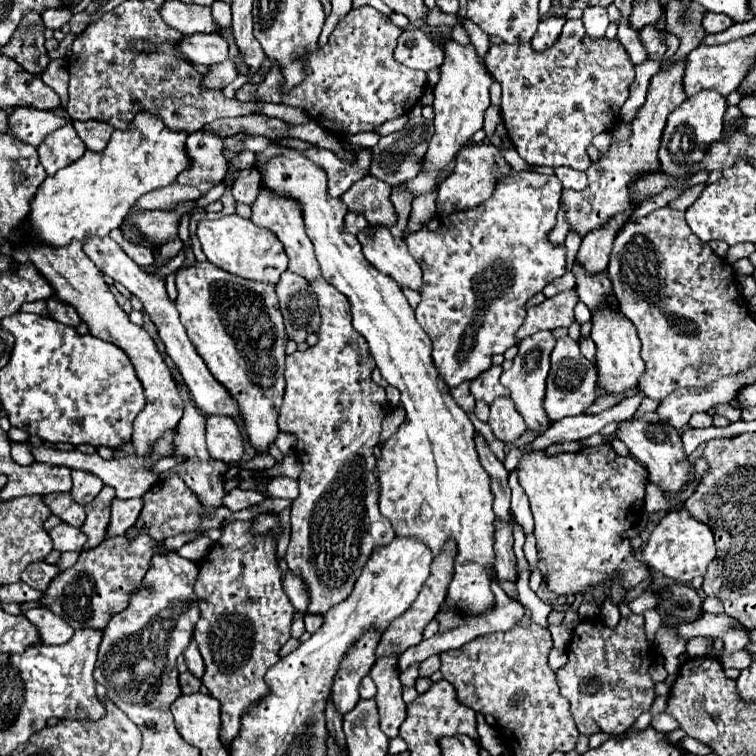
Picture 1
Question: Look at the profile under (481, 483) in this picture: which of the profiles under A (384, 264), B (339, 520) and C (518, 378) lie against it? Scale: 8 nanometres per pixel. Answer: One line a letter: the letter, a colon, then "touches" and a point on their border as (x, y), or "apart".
A: touches (375, 266)
B: touches (321, 270)
C: apart

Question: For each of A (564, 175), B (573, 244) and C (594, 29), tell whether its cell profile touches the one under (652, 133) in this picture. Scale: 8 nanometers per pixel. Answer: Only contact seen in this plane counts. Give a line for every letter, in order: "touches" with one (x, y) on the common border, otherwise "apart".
A: touches (583, 188)
B: touches (576, 232)
C: apart

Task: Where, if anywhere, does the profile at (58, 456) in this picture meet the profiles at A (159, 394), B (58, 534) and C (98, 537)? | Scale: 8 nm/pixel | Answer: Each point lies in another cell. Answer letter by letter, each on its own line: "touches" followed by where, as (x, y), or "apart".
A: touches (153, 442)
B: apart
C: touches (112, 488)

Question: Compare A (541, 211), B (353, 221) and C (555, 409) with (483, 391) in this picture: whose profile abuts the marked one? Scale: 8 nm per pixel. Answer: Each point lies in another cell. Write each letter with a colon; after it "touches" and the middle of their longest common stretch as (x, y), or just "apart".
A: touches (481, 372)
B: apart
C: apart

